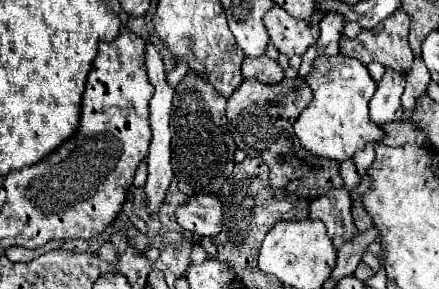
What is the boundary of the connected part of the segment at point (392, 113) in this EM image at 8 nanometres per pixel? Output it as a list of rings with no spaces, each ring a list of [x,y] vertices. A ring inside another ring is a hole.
[[[387,70],[383,80],[377,86],[375,96],[369,102],[369,120],[377,126],[383,126],[393,120],[403,118],[401,94],[405,86],[405,74]]]

